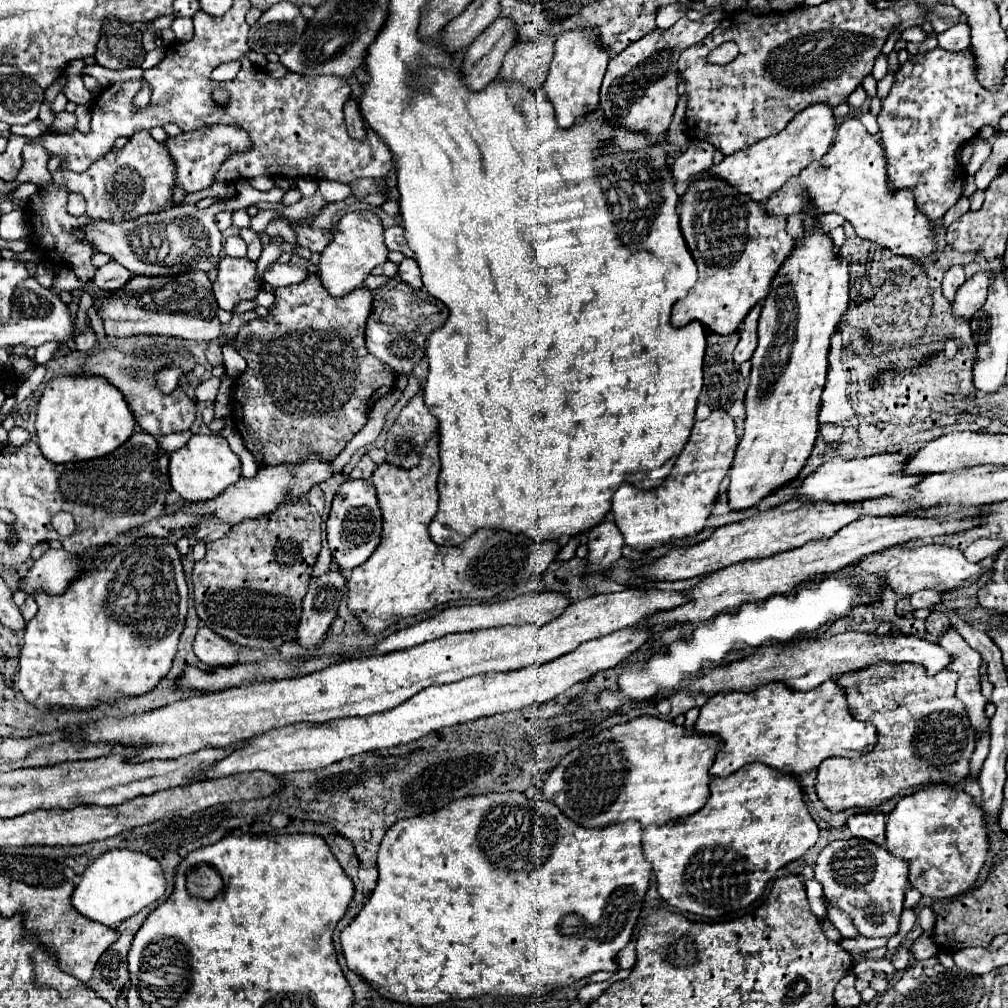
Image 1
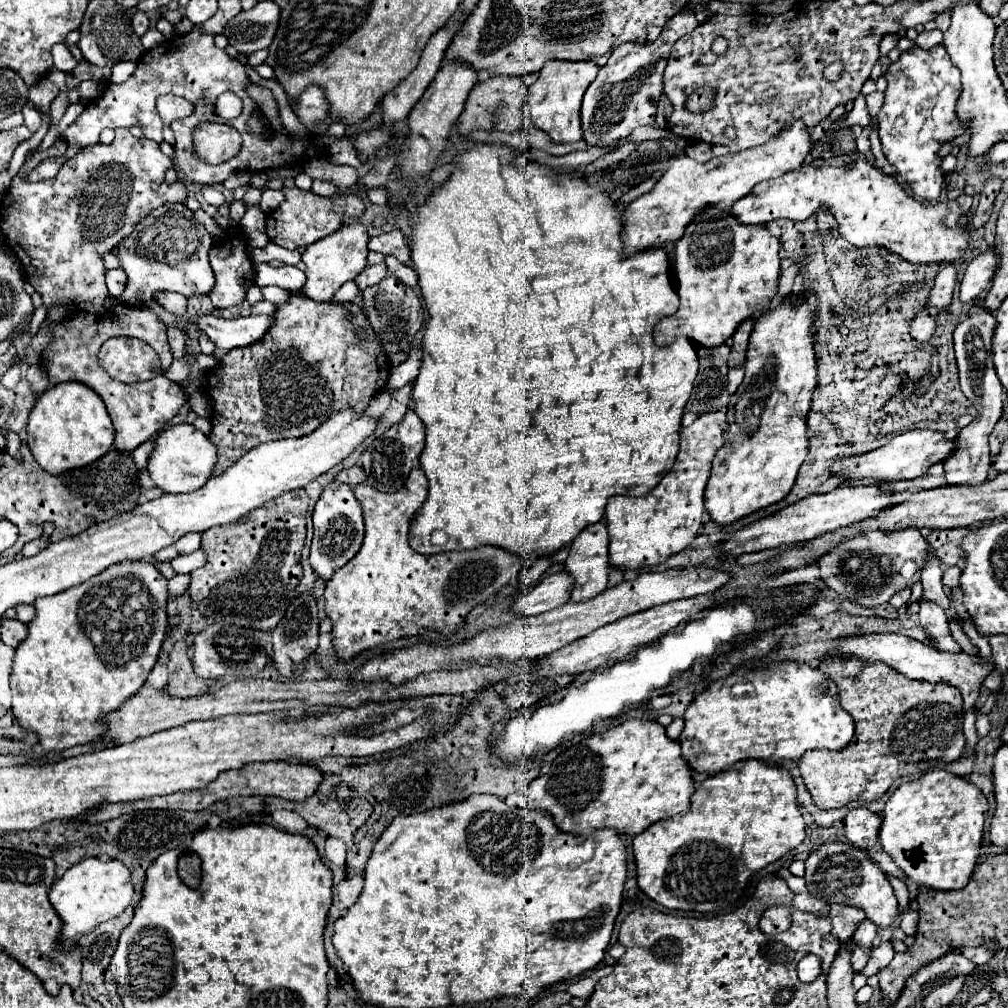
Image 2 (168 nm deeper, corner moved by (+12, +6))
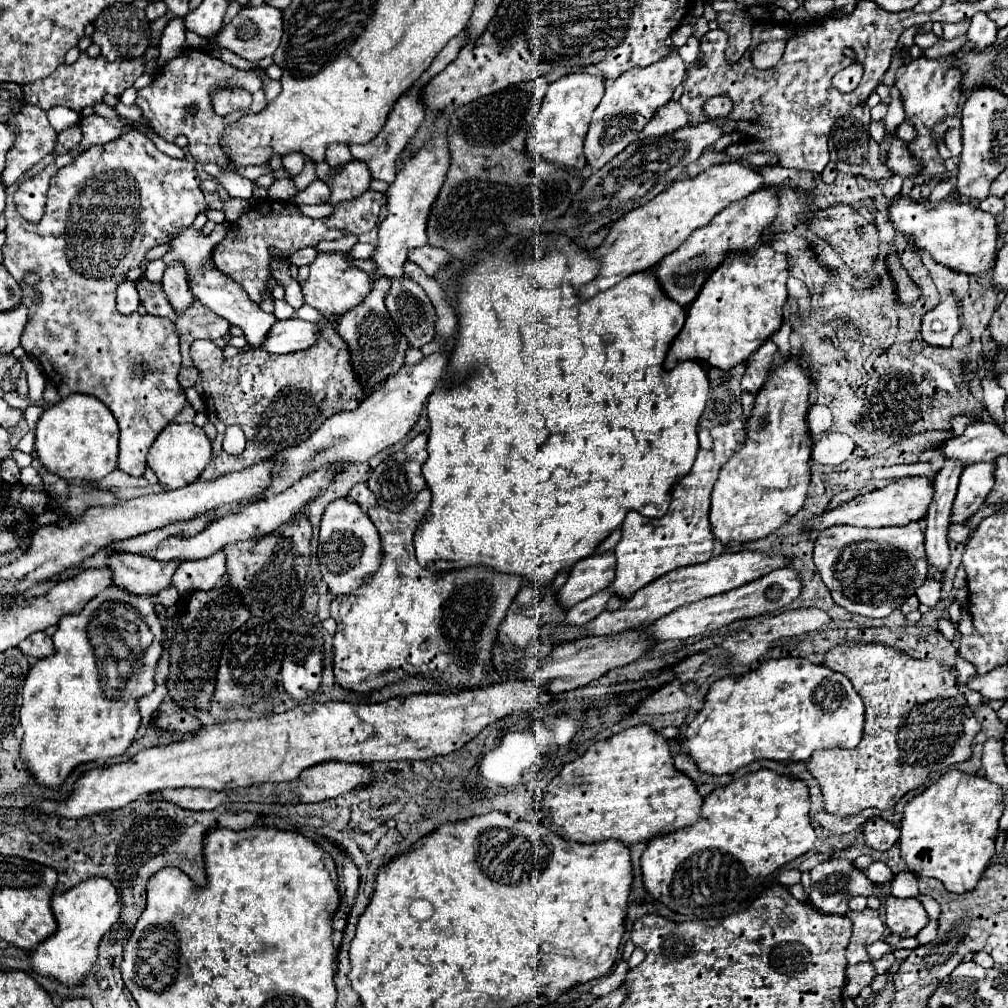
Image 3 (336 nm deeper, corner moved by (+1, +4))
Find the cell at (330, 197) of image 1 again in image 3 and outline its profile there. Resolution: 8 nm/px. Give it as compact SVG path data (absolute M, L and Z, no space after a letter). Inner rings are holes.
M417 89L417 91L409 93L409 95L403 95L403 97L395 103L393 111L391 111L389 117L387 117L387 123L385 123L383 131L381 131L373 141L369 141L369 143L365 143L365 145L349 144L349 147L352 147L352 156L361 156L361 160L368 159L368 161L365 162L368 163L371 177L381 179L381 181L385 181L385 183L393 183L393 181L395 181L395 173L397 173L395 163L397 163L397 157L401 155L401 151L405 149L405 145L409 143L409 139L415 135L415 131L419 129L419 125L421 125L423 119L425 119L425 107L421 105L421 97L417 97L419 93L421 93L421 91Z

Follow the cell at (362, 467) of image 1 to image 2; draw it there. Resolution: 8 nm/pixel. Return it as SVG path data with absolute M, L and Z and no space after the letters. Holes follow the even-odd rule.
M356 465L356 467L350 467L350 469L344 469L344 471L340 471L338 475L336 475L336 479L338 481L342 481L342 483L348 483L348 485L358 485L358 483L362 483L364 479L366 479L366 475L364 475L364 469L360 467L360 465Z

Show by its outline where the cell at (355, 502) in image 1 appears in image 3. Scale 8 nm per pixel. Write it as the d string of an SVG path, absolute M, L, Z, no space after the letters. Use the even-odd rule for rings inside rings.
M337 499L333 501L321 519L321 531L319 531L319 549L317 549L317 559L319 559L319 571L323 581L327 583L329 591L333 595L349 595L375 575L379 569L383 557L383 547L381 547L381 537L367 513L347 501L347 499Z

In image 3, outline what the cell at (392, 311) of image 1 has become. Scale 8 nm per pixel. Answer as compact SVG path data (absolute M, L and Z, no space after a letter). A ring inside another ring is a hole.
M405 277L395 279L385 297L385 305L411 347L423 347L435 337L435 309L415 281Z

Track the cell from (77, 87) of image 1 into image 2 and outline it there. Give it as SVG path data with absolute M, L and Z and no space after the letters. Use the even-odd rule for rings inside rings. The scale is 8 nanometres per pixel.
M44 77L42 81L38 81L34 87L30 87L30 101L40 109L40 111L48 111L48 107L51 106L54 97L58 95L58 87L48 79Z

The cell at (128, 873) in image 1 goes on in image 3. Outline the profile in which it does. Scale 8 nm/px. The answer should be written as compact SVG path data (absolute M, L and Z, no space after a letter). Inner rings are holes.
M93 877L77 887L55 895L51 901L51 911L57 921L57 931L41 941L39 947L29 951L29 967L49 979L59 981L65 987L79 987L87 975L91 975L97 961L97 947L103 935L119 919L121 901L113 883L103 877Z

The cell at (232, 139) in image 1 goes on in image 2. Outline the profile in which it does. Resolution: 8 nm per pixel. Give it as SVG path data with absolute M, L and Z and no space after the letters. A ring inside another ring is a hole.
M204 121L192 131L194 153L206 163L224 163L240 153L240 133L226 123Z

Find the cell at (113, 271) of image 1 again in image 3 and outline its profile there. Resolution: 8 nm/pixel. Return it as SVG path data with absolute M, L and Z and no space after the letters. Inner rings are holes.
M123 281L117 289L117 311L121 315L127 315L127 313L135 313L137 309L139 309L137 289L131 281Z

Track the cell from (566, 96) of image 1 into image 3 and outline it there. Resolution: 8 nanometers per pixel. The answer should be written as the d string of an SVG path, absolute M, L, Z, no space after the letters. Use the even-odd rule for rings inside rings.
M571 73L549 85L545 99L541 101L539 113L533 121L527 139L527 151L535 161L561 163L565 169L583 169L583 141L591 123L591 115L597 109L605 91L605 83L599 77L587 73Z

